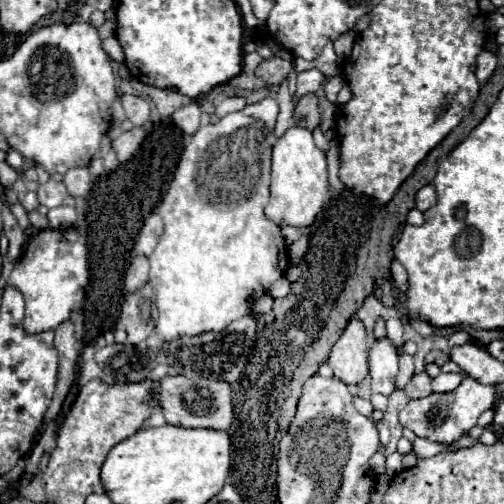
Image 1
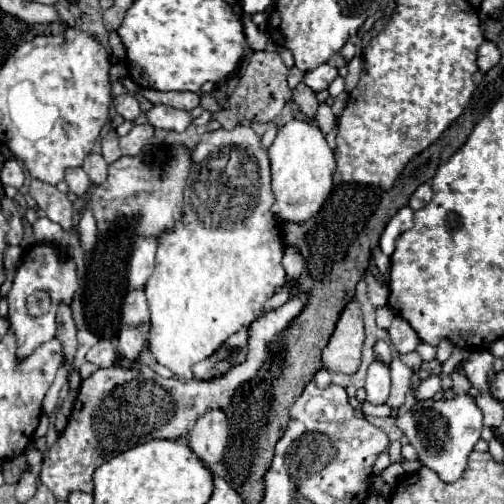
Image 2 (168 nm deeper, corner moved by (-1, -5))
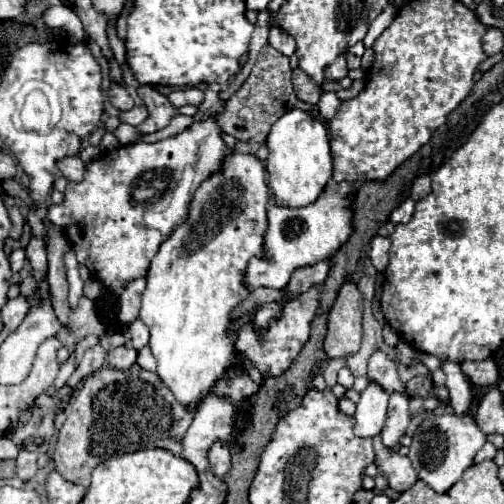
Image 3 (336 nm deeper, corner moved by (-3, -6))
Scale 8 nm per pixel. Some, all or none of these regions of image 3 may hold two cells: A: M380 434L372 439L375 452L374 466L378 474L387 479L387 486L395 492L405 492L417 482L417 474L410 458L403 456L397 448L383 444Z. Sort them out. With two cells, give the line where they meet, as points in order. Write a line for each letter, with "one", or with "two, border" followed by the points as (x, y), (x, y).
A: one

